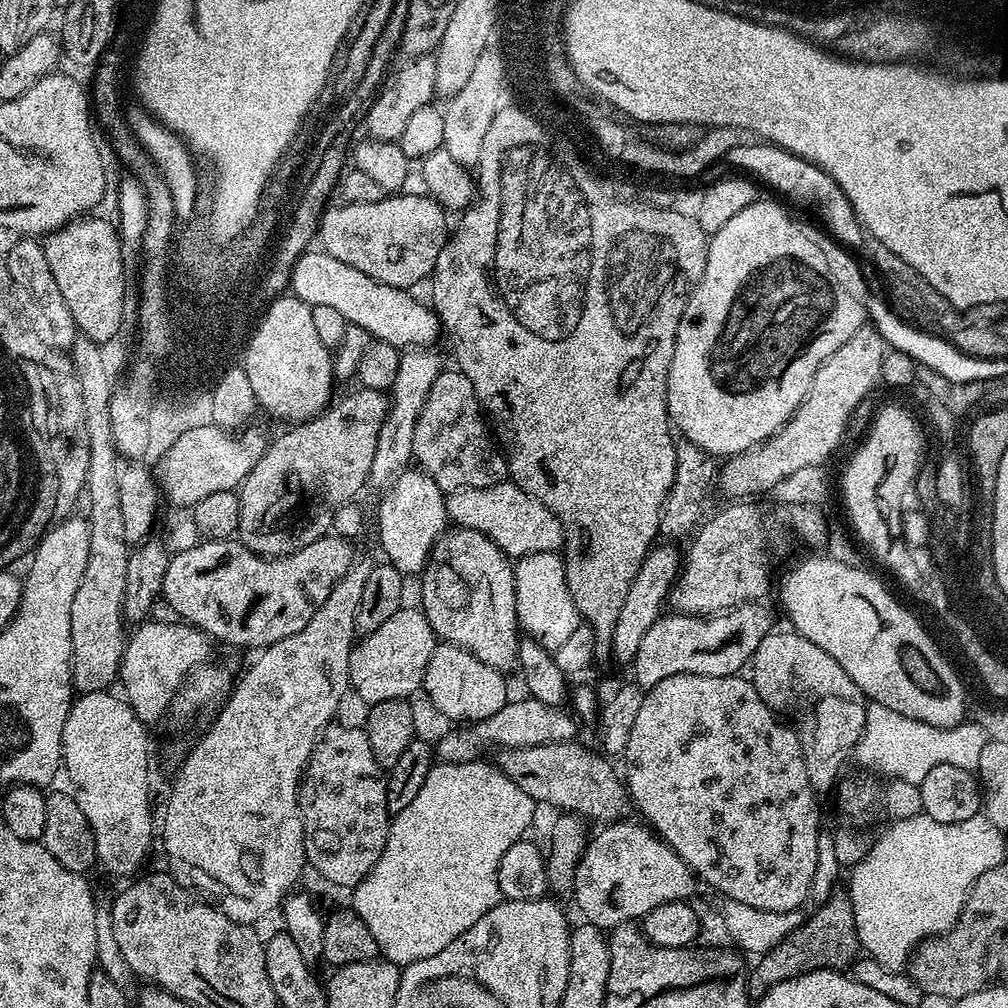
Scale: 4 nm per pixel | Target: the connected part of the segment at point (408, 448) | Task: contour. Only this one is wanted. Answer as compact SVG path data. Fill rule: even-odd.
M413 346L401 355L398 366L398 378L394 378L390 389L388 413L382 422L382 430L378 434L378 448L374 450L374 466L370 477L371 483L391 485L392 481L409 467L412 460L412 443L414 442L414 426L422 414L422 406L426 406L426 394L430 394L430 386L434 386L434 378L442 371L440 356L428 346Z

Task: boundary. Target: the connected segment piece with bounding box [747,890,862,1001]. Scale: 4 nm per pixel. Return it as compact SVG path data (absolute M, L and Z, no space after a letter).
M847 891L832 892L813 912L802 922L800 926L792 933L787 934L778 946L761 955L756 965L751 965L750 971L747 973L748 978L748 995L753 1001L762 999L773 986L778 982L786 982L790 978L798 978L807 972L814 970L822 970L830 968L833 970L848 970L848 967L856 960L856 955L861 955L860 939L858 938L858 930L854 926L854 906L852 899L848 897Z

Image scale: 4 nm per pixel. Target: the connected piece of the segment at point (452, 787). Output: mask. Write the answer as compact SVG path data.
M471 760L465 764L440 762L433 766L410 806L391 817L384 852L372 873L351 889L351 910L374 936L379 955L391 964L413 964L438 954L438 950L446 950L458 934L466 934L486 910L502 899L499 862L504 852L525 835L538 805L526 790L514 786L495 763L484 763Z

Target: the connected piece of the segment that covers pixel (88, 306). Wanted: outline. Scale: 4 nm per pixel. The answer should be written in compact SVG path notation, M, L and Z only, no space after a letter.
M85 214L68 224L63 224L56 232L48 233L43 241L46 262L50 262L50 270L54 273L54 282L58 282L58 290L62 298L66 298L66 306L70 306L70 314L74 318L79 335L90 338L96 344L107 344L115 341L120 332L120 323L126 319L124 311L124 259L126 253L120 242L120 234L115 223L103 220L97 214Z

